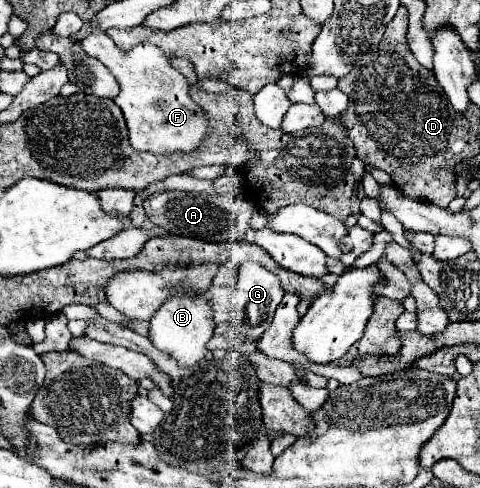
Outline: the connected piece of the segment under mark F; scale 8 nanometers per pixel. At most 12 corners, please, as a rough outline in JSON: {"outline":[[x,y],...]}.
{"outline":[[157,45],[81,47],[123,87],[133,149],[195,153],[209,115]]}

